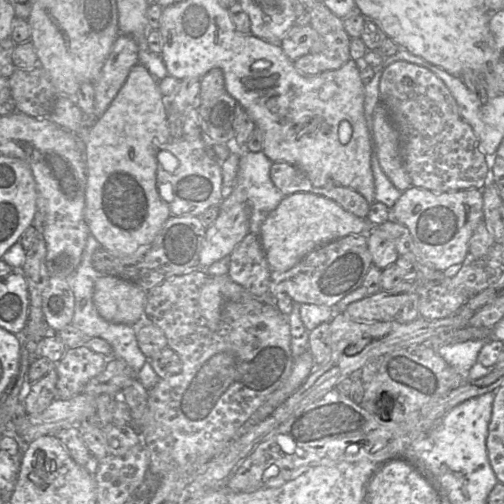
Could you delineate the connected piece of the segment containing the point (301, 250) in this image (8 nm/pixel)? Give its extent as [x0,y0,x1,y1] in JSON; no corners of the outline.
[260,192,371,271]

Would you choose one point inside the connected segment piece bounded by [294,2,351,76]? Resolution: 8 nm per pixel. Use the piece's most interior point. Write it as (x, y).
(336, 42)

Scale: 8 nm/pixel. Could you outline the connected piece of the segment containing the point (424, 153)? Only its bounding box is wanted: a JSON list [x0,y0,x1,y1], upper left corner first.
[379,62,491,193]

